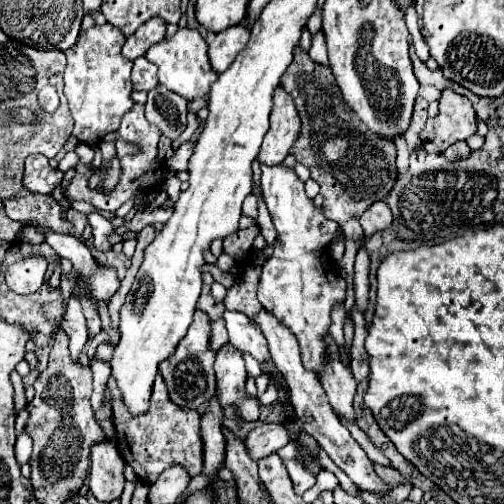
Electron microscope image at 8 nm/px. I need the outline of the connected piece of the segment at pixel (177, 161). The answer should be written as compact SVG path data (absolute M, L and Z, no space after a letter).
M192 141L182 144L167 160L167 164L176 171L186 171L188 160L194 151L194 147L195 142Z

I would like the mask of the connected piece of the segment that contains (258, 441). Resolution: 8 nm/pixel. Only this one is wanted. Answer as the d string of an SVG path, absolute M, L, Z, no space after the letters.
M258 423L244 439L244 445L248 449L248 455L254 461L258 461L258 459L278 451L280 447L284 447L290 441L292 441L292 437L290 437L286 423Z

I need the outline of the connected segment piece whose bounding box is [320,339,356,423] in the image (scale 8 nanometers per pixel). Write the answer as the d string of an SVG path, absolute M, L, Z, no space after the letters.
M328 339L328 343L330 343L330 363L326 365L326 371L320 375L320 383L336 415L346 419L348 423L356 423L356 413L352 407L356 395L356 381L350 369L346 369L340 363L336 343L332 339Z

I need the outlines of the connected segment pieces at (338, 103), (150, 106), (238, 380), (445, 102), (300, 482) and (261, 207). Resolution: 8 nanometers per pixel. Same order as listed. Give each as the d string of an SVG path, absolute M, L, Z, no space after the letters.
M300 47L294 51L292 65L282 75L282 87L294 99L302 119L302 133L290 153L310 169L312 179L320 185L320 195L324 197L322 213L326 213L326 219L334 219L346 239L364 245L366 237L358 219L370 205L382 201L396 181L394 143L366 129L366 125L342 101L330 67L310 61L308 53Z
M156 85L152 91L148 91L146 119L158 125L160 131L174 141L186 129L186 105L188 101L180 95L162 85Z
M226 343L216 353L216 395L218 401L224 405L232 405L242 421L254 421L260 415L258 401L248 397L244 391L246 369L244 369L244 355L234 345Z
M452 89L441 93L436 117L428 118L420 133L422 148L442 153L457 141L476 134L476 113L471 102Z
M284 461L284 465L286 465L286 469L288 469L288 475L290 475L292 483L294 483L294 491L296 491L298 495L302 495L308 487L312 487L312 485L316 483L314 475L310 475L310 473L300 465L300 463Z
M253 187L252 193L258 199L258 227L260 227L260 233L266 237L266 243L272 245L276 241L276 231L274 231L274 225L272 225L272 219L266 203L259 195L259 187Z

